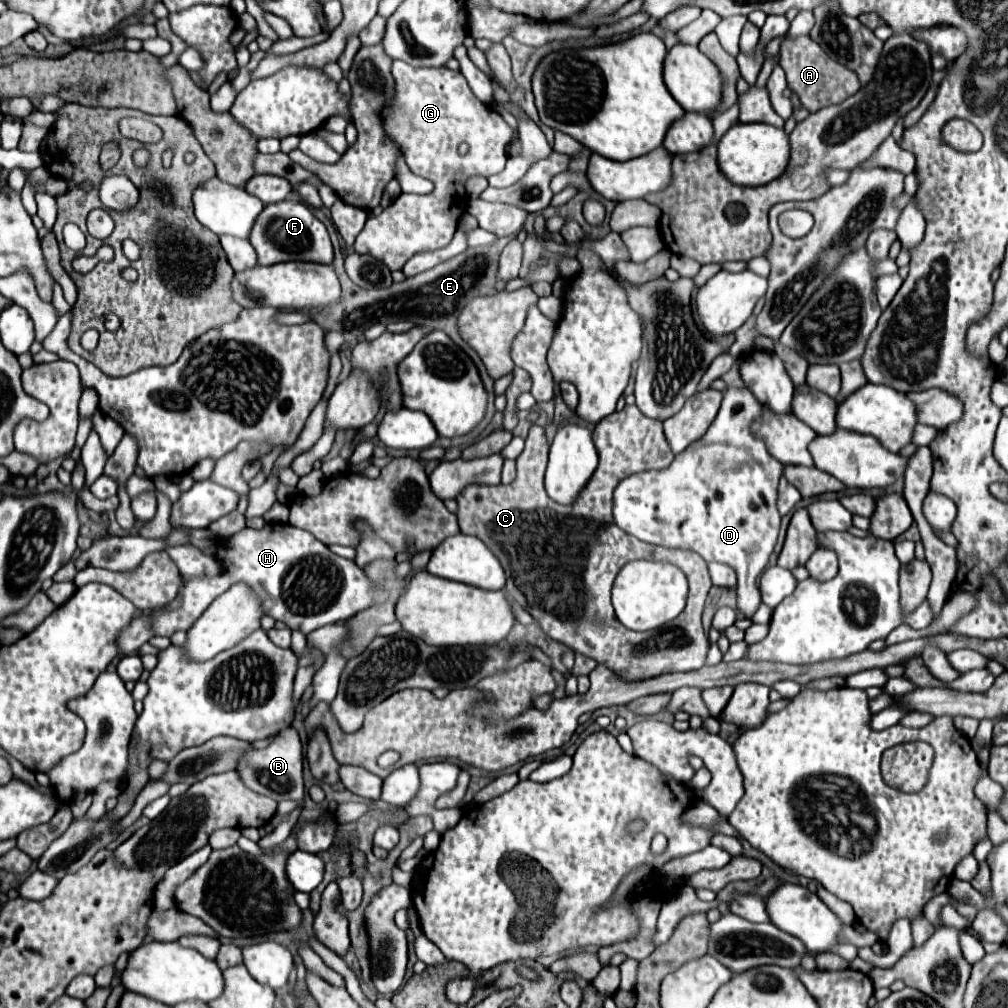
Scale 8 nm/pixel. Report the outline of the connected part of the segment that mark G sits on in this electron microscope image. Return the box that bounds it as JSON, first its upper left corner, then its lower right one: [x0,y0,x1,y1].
[353,61,513,271]

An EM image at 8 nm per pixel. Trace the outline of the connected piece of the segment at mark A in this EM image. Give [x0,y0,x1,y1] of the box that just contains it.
[779,37,861,113]

